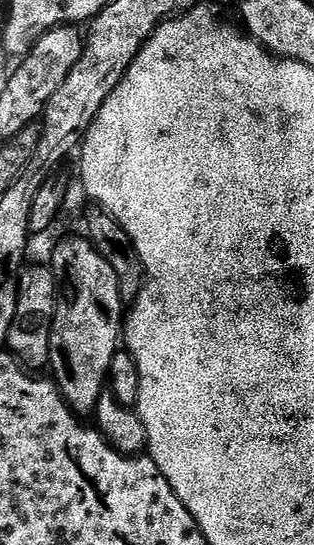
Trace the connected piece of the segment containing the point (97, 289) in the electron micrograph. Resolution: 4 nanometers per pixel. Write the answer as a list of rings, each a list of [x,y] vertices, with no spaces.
[[[87,237],[62,239],[50,266],[60,280],[60,301],[50,332],[50,374],[68,407],[78,416],[91,415],[105,391],[110,360],[122,346],[126,303],[120,298],[114,268],[102,260]]]

